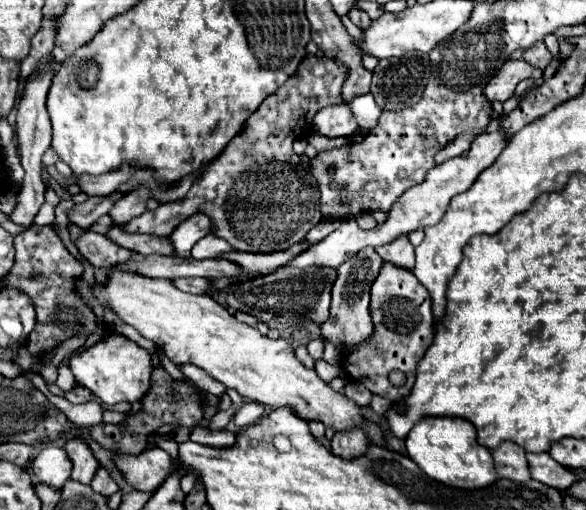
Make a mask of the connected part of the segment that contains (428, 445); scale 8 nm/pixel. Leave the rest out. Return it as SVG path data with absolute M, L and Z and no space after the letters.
M425 418L419 420L409 432L407 454L417 462L417 466L435 482L445 486L455 486L459 490L479 490L491 486L497 480L493 468L493 458L487 448L479 446L475 440L475 428L461 418Z

